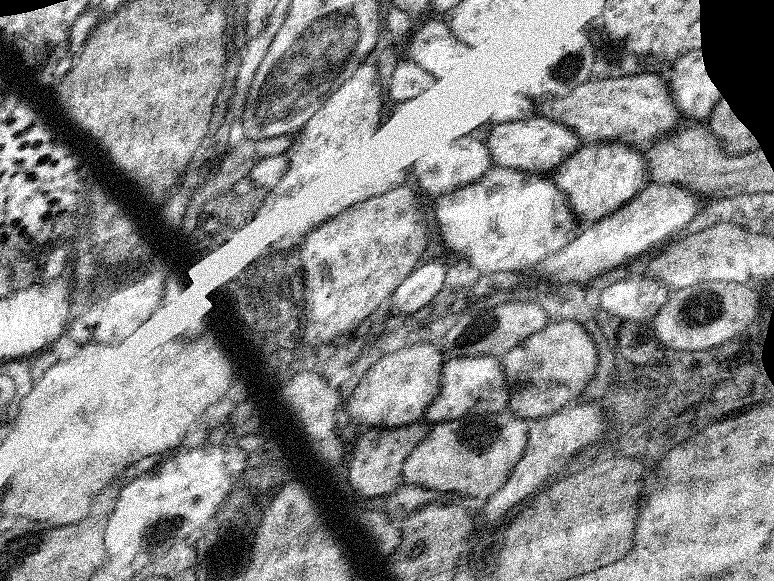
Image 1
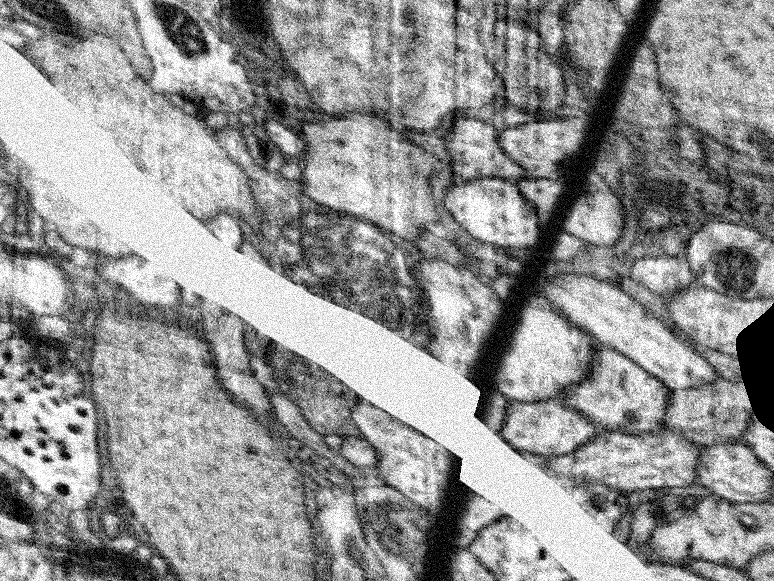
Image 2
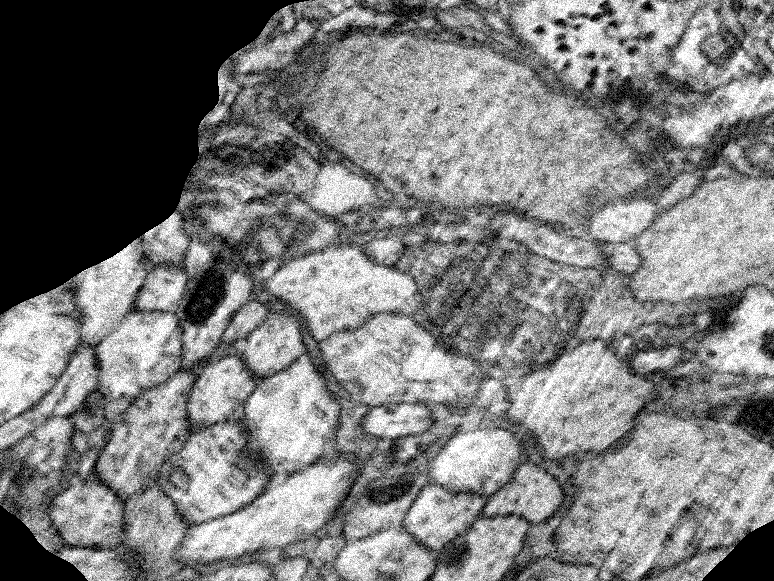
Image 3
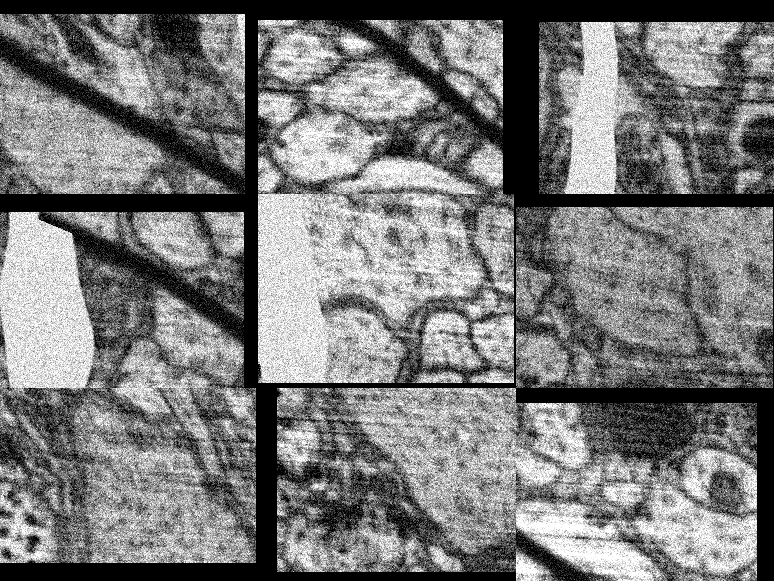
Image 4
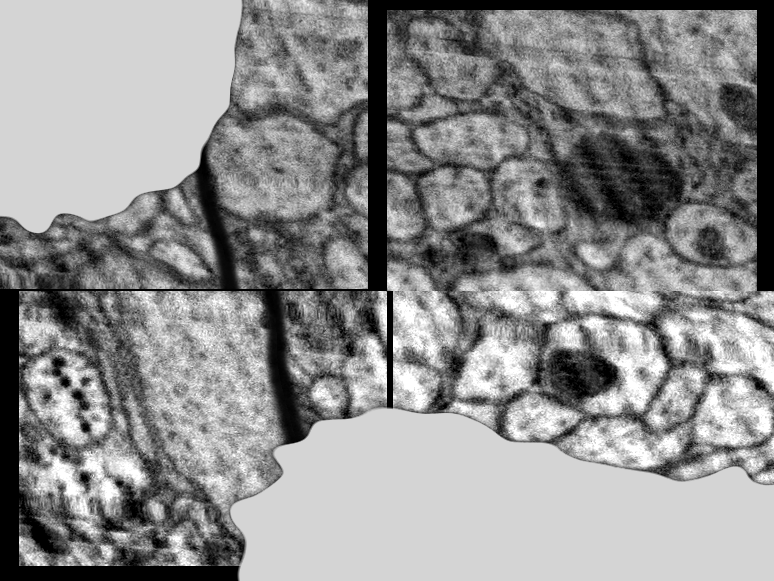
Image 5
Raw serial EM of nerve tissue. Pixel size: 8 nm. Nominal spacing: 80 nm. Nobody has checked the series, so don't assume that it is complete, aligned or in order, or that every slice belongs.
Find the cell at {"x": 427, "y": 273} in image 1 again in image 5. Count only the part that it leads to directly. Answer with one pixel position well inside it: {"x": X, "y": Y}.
{"x": 410, "y": 284}

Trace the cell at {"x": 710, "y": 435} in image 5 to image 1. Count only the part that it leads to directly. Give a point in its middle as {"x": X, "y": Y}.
{"x": 696, "y": 81}

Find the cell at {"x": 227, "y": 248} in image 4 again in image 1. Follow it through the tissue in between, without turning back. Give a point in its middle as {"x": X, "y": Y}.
{"x": 471, "y": 384}

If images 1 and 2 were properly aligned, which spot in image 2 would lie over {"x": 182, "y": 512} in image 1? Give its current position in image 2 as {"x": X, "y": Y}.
{"x": 209, "y": 56}

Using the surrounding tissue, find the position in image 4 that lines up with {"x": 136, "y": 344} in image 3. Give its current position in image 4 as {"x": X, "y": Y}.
{"x": 324, "y": 155}

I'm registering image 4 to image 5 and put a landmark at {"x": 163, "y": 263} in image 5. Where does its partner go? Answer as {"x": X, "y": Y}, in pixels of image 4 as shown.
{"x": 130, "y": 397}

